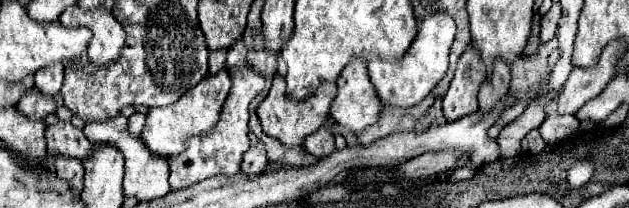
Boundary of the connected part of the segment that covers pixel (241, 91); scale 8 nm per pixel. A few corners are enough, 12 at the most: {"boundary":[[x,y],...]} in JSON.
{"boundary":[[251,66],[233,88],[213,134],[189,138],[169,158],[171,190],[241,172],[249,102],[265,80]]}

